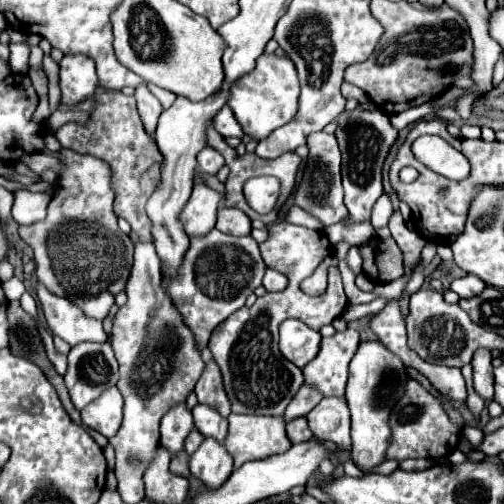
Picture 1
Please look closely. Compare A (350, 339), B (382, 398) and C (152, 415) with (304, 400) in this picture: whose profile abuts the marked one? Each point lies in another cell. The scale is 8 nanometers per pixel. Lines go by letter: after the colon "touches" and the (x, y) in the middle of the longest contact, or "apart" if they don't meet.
A: touches (315, 387)
B: apart
C: apart

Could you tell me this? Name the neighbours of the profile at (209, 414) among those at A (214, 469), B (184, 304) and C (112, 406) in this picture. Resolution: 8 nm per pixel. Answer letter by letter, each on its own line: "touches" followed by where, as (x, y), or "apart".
A: touches (215, 439)
B: apart
C: apart

